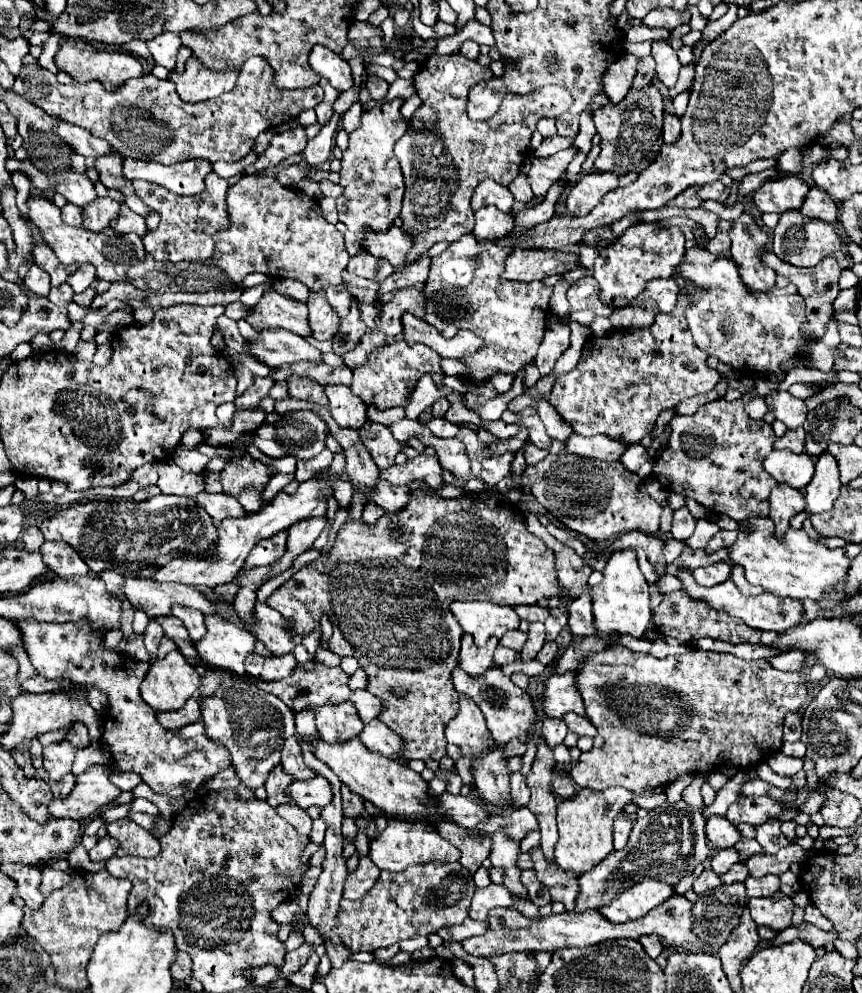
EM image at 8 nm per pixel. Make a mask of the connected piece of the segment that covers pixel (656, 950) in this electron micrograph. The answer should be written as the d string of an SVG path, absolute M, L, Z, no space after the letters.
M642 936L642 938L640 938L640 944L644 946L644 950L648 952L650 958L660 956L662 950L664 950L664 944L662 944L662 940L660 940L658 936Z

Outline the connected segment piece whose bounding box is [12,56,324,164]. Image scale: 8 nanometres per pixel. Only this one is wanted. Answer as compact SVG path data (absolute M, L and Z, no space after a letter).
M258 56L244 62L232 92L200 104L186 104L174 98L174 84L170 80L158 80L152 74L130 80L116 92L106 92L100 82L62 86L56 74L32 66L24 68L12 88L46 114L76 124L110 142L122 156L150 158L160 164L176 164L190 158L236 162L252 150L260 132L282 126L300 112L316 108L324 98L324 90L318 84L302 90L278 90L272 84L272 68Z

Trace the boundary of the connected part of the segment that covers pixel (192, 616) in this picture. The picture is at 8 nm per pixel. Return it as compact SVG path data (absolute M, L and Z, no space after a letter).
M174 604L172 606L172 614L182 620L182 624L186 626L186 630L190 632L192 640L200 640L206 632L206 626L204 626L204 614L198 612L196 608L188 608L188 606L180 606L180 604Z

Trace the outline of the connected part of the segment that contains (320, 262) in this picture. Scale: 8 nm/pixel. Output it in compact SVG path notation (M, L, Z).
M242 176L234 186L228 188L226 196L228 208L228 228L224 232L216 232L216 248L212 254L214 264L224 272L220 284L240 284L246 274L264 272L274 278L296 278L310 286L316 294L326 296L332 308L340 318L346 316L352 296L342 280L342 272L348 264L348 252L344 248L342 234L322 218L318 200L306 196L300 188L286 188L272 176Z

